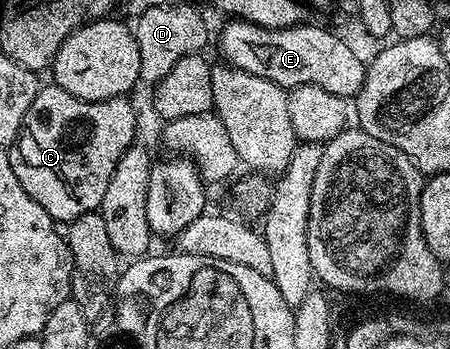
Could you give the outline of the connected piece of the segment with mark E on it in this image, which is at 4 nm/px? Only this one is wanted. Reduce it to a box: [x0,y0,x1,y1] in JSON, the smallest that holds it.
[218,19,367,100]

